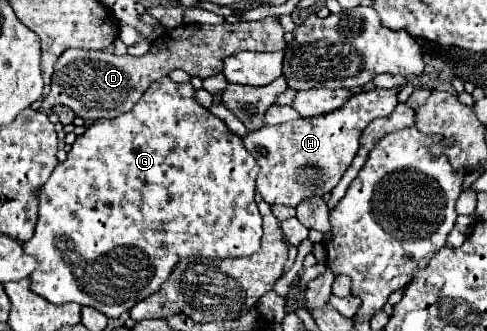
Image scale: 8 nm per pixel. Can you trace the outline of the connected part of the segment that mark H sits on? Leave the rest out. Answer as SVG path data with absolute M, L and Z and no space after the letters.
M391 87L391 89L371 89L371 91L361 91L357 95L353 95L351 99L347 99L347 103L339 109L333 111L331 115L317 115L315 119L297 119L291 123L283 123L283 125L273 125L273 127L263 127L255 133L249 133L243 137L245 149L257 159L261 173L257 177L257 191L261 193L263 201L273 205L287 205L287 207L297 207L303 199L311 197L311 195L323 195L327 191L331 191L339 179L343 177L343 173L347 171L347 167L353 163L353 157L359 149L359 137L361 131L377 117L387 117L397 101L397 93L399 87Z

